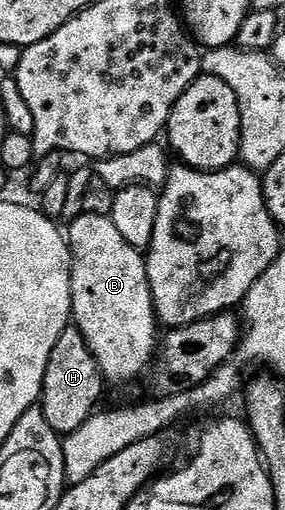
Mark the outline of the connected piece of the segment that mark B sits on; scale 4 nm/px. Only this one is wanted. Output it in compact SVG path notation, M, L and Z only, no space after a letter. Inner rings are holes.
M84 211L70 222L69 244L71 246L71 315L73 324L85 335L95 362L99 364L104 378L111 381L131 381L139 372L152 364L157 352L157 318L151 288L147 282L147 263L144 254L129 247L121 231L113 227L110 216Z

